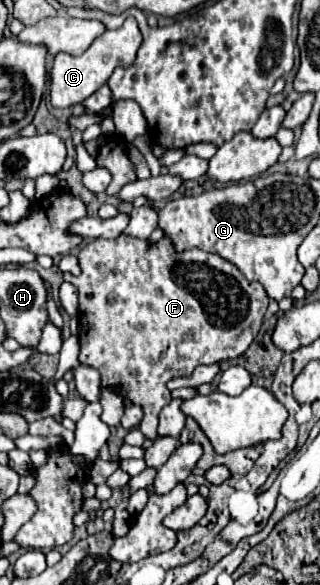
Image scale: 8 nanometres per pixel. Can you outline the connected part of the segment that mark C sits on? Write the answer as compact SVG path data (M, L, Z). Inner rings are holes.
M128 17L120 29L106 31L104 35L100 35L80 57L58 53L54 57L54 67L52 67L50 103L54 107L72 107L76 103L82 103L86 97L90 97L94 91L106 85L116 67L130 67L134 63L140 45L142 45L142 33L138 29L138 23L134 17Z

